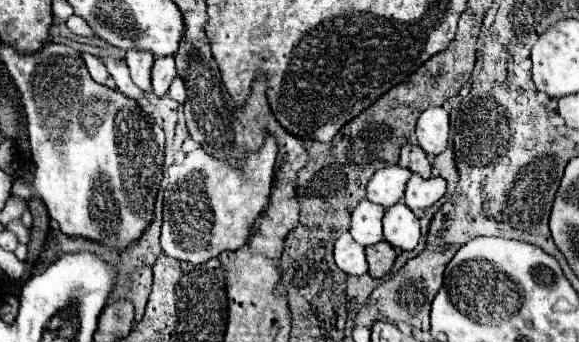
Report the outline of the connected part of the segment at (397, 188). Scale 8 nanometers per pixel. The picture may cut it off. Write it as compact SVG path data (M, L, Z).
M399 165L379 169L377 175L373 175L367 185L367 199L383 207L391 207L399 203L409 177L411 177L411 171Z

